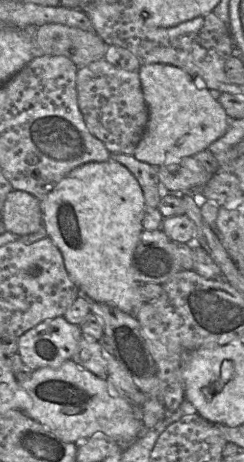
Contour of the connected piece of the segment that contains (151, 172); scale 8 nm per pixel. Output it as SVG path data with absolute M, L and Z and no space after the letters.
M111 153L110 159L124 165L135 176L143 190L146 212L147 208L157 208L160 199L168 193L161 186L157 167L122 153Z

